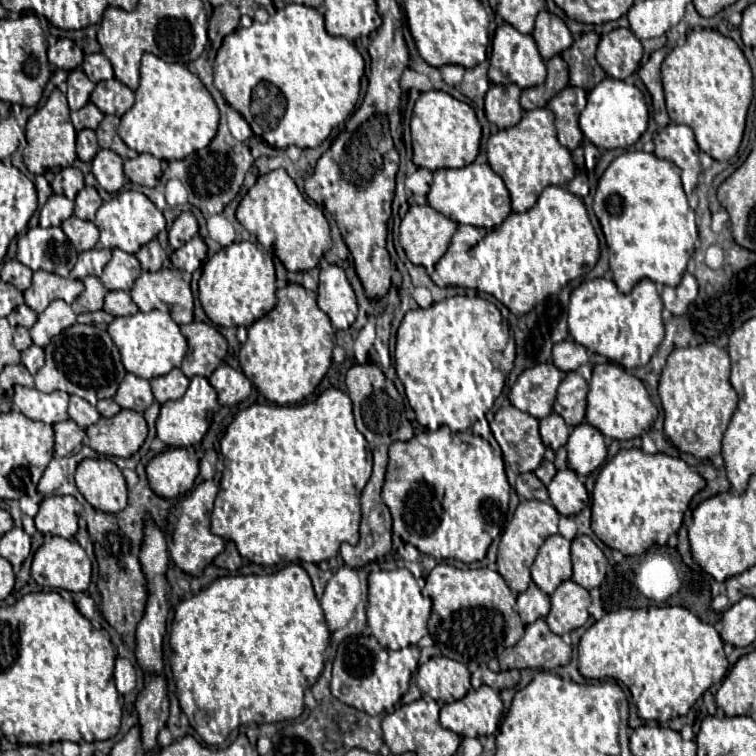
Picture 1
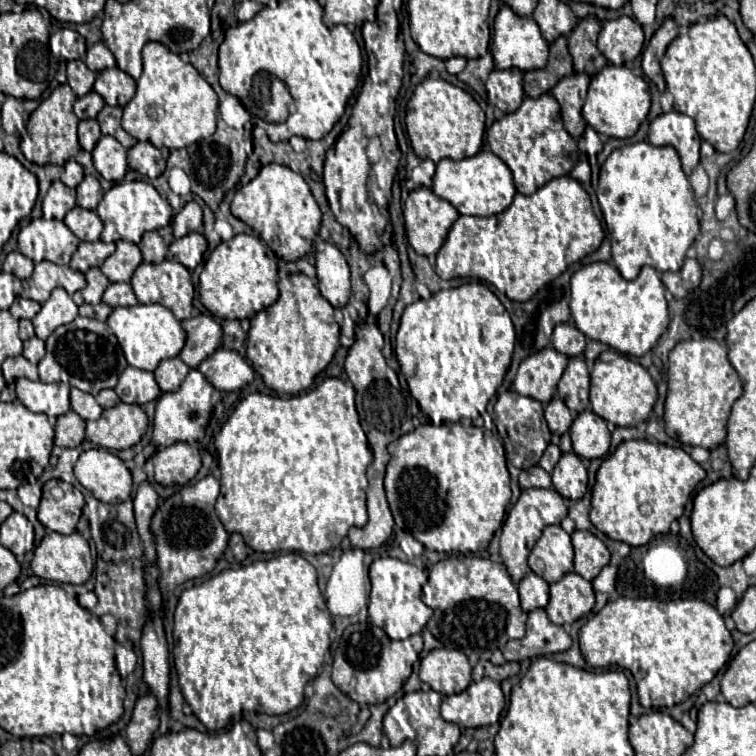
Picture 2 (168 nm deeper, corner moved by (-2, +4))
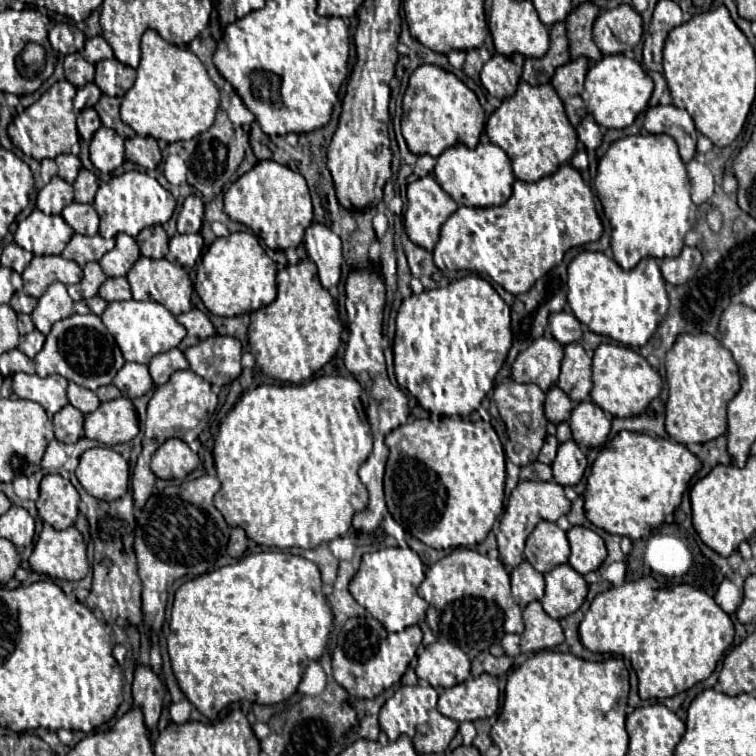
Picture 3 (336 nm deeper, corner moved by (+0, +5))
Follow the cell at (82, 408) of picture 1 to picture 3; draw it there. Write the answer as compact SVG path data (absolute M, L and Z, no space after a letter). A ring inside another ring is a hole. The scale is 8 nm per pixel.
M69 383L69 387L67 387L67 399L69 399L69 403L71 403L73 407L77 407L83 415L93 413L93 411L99 407L99 403L101 403L93 391L89 391L89 389L85 389L85 387L79 387L79 385L75 385L75 383Z

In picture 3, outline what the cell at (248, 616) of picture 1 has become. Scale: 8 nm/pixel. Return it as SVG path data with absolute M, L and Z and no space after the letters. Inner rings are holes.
M281 551L247 555L231 565L185 581L175 591L171 609L169 657L185 697L209 721L235 701L275 705L287 701L301 683L309 661L321 659L331 631L333 613L321 593L321 575L315 563Z

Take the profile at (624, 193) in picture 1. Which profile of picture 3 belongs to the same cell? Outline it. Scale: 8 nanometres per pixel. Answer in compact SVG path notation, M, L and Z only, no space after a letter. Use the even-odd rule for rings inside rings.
M631 135L615 141L599 161L594 191L611 223L610 248L621 269L631 271L643 257L663 259L677 257L681 253L683 239L695 225L697 205L691 201L689 179L685 163L677 153L677 143L669 135Z

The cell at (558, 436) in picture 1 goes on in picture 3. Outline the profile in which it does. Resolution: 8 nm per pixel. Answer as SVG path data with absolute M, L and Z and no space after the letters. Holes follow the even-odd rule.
M555 385L547 391L547 401L545 401L545 417L559 425L571 417L573 411L573 401Z

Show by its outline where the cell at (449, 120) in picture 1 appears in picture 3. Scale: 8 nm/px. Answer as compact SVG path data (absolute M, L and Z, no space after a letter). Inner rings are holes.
M421 65L415 69L403 95L401 117L401 131L411 153L439 157L445 149L455 145L475 149L483 127L485 111L477 101L477 95L463 81L459 81L453 73L447 73L433 65Z

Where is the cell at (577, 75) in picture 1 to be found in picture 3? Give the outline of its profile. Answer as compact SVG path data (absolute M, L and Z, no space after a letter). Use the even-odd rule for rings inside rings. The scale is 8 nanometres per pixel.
M583 3L569 13L565 27L567 27L567 37L569 37L571 59L587 57L589 61L597 63L603 57L603 53L593 43L593 33L591 33L597 17L599 17L599 7L593 3Z

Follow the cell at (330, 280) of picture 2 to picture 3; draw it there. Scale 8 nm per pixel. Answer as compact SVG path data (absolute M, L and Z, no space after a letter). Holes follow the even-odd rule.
M311 225L305 231L305 249L309 259L319 269L319 279L325 289L331 289L341 279L343 251L341 239L325 225Z

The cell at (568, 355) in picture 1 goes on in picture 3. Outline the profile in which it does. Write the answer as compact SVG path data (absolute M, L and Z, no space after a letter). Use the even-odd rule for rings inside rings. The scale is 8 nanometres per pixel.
M565 311L561 313L553 313L549 317L549 329L553 333L553 337L561 343L561 345L569 345L581 339L583 335L583 327L581 323L575 319L575 315L567 315Z

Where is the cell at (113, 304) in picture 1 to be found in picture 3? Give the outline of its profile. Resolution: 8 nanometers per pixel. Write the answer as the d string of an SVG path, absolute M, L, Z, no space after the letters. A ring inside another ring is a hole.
M111 277L107 279L101 289L99 289L99 295L111 303L111 301L129 301L131 299L131 289L129 289L129 283L125 277Z

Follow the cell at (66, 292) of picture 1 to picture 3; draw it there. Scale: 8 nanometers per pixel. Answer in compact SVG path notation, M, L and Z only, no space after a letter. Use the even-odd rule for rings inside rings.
M59 255L53 257L35 257L29 267L23 271L23 287L31 297L41 297L53 281L61 281L65 285L79 283L83 271L77 263L67 261Z

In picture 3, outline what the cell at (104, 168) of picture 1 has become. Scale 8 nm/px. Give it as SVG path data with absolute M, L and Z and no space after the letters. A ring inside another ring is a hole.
M101 127L93 139L91 139L91 147L89 147L89 157L91 163L101 171L101 173L113 173L117 167L121 167L121 163L125 161L125 153L123 153L123 139L107 127Z

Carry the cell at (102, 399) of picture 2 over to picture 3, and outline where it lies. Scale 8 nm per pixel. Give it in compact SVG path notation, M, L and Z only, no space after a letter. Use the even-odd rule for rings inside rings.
M105 385L105 387L99 387L99 389L95 391L95 395L99 397L99 401L111 401L111 399L121 397L121 391L117 391L115 385Z

